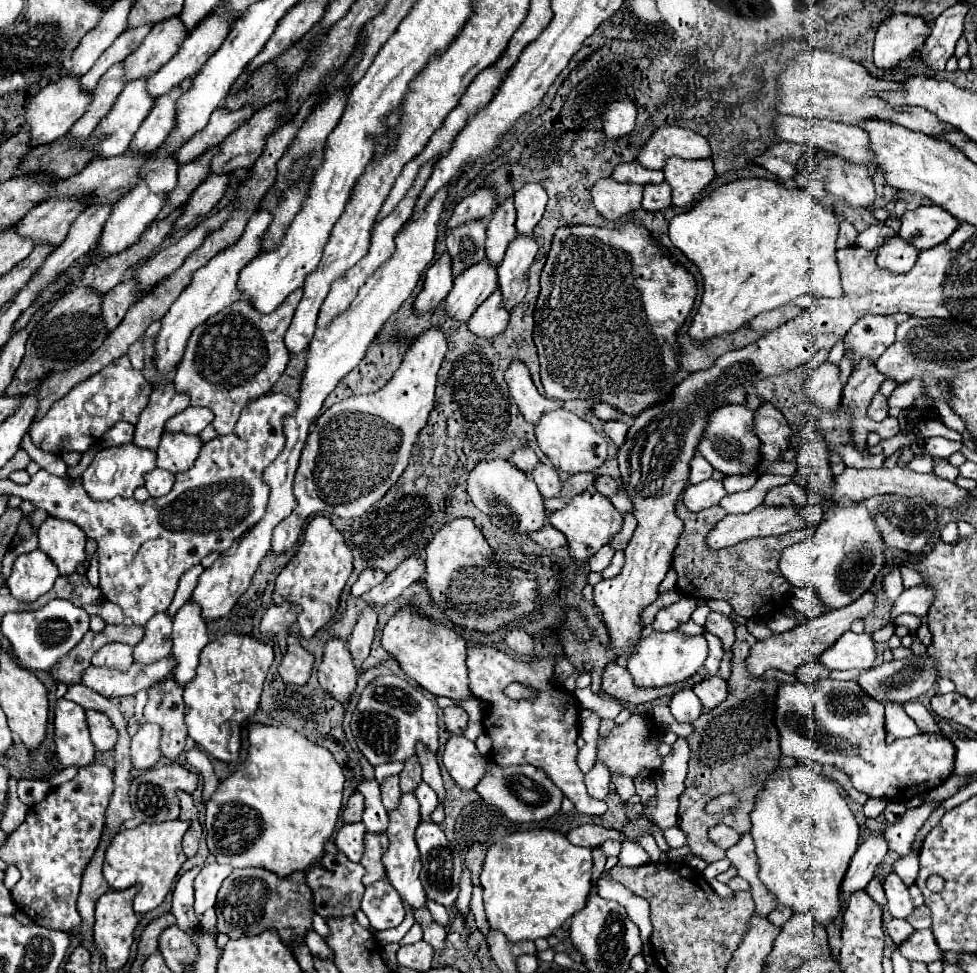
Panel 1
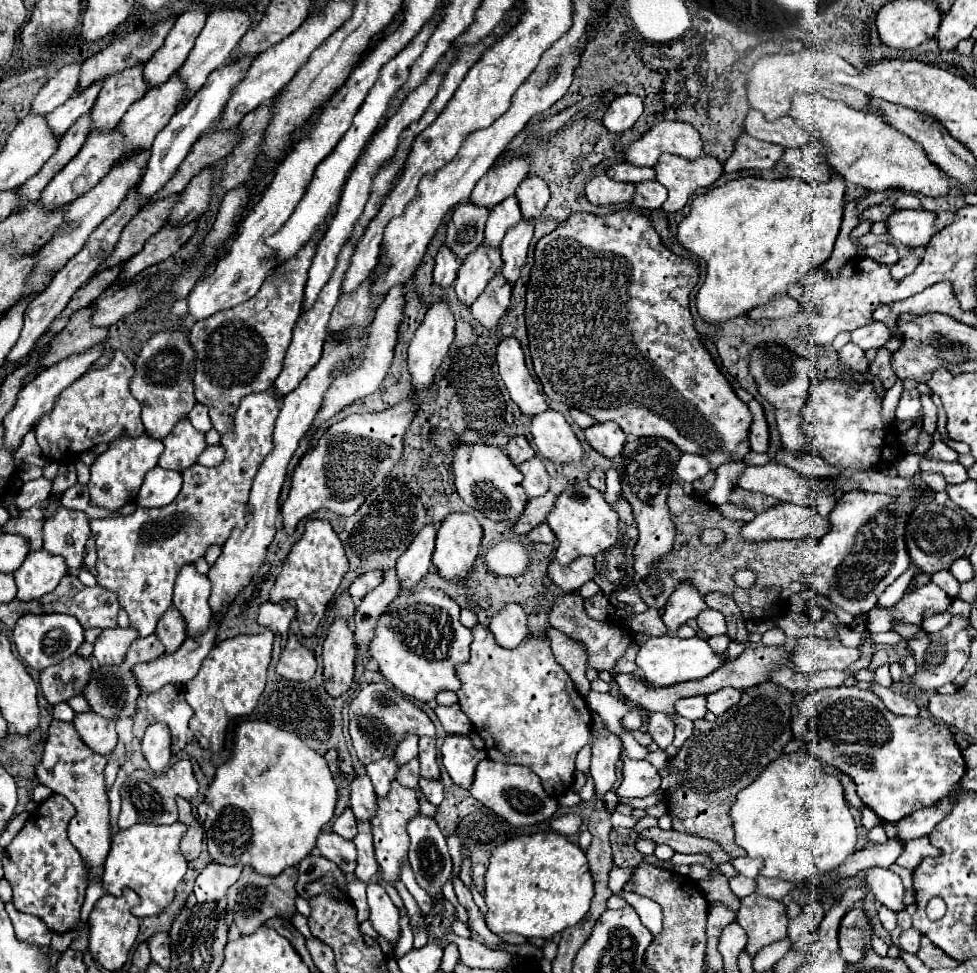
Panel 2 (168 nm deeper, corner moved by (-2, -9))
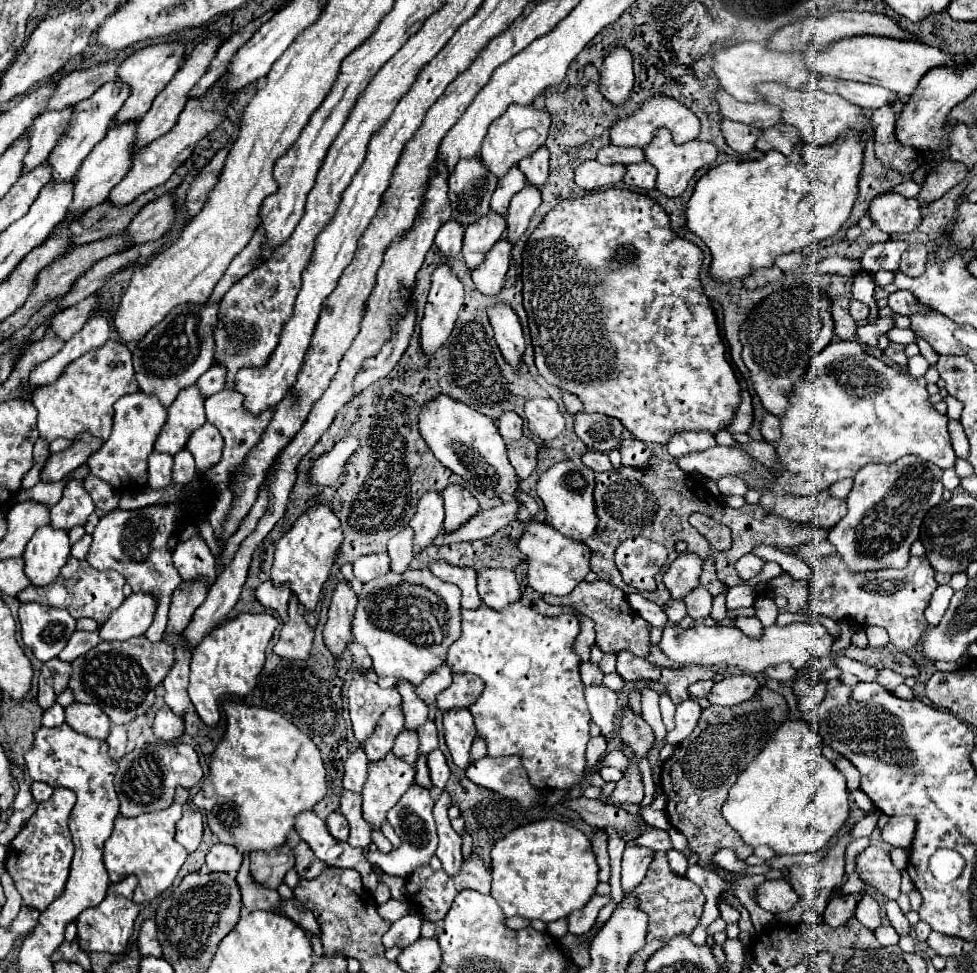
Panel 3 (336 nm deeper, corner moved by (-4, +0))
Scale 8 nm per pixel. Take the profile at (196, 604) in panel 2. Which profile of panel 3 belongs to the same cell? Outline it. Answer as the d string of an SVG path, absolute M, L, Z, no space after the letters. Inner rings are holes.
M195 534L189 540L179 542L173 552L173 562L183 580L197 580L203 576L215 582L217 578L215 556L211 554L201 534Z

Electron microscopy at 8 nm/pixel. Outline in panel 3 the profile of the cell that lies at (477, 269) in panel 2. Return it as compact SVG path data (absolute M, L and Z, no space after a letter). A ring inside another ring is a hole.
M493 210L467 226L463 236L463 258L471 270L481 264L481 258L493 248L493 242L503 238L505 228L505 218Z

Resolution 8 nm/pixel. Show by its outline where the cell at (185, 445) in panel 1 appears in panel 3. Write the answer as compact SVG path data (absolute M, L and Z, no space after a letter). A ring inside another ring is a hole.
M195 384L179 392L175 402L169 406L167 422L155 440L157 452L165 452L173 456L185 448L191 432L207 422L203 412L203 402L205 396Z

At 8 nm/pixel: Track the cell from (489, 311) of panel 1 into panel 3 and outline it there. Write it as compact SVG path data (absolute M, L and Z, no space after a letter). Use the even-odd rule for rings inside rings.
M507 238L495 242L493 250L485 254L485 260L471 274L473 282L477 284L477 290L495 296L497 290L503 288L505 274L509 268L509 254L511 254L511 244Z

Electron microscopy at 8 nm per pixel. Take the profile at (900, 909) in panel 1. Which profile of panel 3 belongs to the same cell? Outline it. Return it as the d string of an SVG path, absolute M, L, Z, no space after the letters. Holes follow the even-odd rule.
M867 846L855 858L857 874L865 884L871 884L887 900L897 900L901 886L901 872L893 866L889 854L877 846Z

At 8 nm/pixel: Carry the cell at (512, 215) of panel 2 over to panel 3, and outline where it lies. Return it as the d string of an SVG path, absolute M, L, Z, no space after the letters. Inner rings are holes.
M513 166L497 184L497 190L491 198L491 208L497 210L499 214L505 214L509 208L509 202L517 190L525 186L525 174L519 170L519 166Z

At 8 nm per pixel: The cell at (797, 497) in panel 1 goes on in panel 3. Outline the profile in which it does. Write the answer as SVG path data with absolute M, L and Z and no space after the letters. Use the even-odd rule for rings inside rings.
M725 476L725 478L719 478L717 480L717 488L723 496L731 496L731 494L745 494L747 490L747 484L739 478L739 476Z

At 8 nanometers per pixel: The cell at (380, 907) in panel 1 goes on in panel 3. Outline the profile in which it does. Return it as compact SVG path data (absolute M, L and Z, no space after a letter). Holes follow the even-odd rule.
M407 914L401 920L391 924L389 932L383 936L383 944L385 948L391 948L391 946L407 948L419 938L419 934L421 934L421 918L417 914Z

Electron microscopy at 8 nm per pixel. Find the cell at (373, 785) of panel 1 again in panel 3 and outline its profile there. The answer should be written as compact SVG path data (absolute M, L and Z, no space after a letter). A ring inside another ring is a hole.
M357 748L357 750L351 752L349 758L345 760L343 788L361 792L361 786L365 784L365 774L367 774L367 756L365 756L363 748Z

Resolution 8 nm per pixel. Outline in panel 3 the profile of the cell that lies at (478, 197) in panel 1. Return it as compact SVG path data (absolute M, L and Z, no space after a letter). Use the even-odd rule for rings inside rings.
M533 104L509 106L509 110L505 110L505 114L501 114L501 118L497 118L489 126L489 132L487 132L483 148L481 148L481 160L485 162L485 166L489 170L493 170L493 174L503 178L511 166L519 164L521 158L533 154L533 150L537 150L545 144L549 124L551 124L551 118L549 118L547 110L539 110Z

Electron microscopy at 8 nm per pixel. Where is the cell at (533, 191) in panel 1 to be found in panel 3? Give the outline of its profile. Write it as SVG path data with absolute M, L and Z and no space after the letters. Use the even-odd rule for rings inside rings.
M541 146L531 156L523 158L519 162L519 166L527 176L527 184L541 188L545 184L545 178L549 176L549 150L545 146Z

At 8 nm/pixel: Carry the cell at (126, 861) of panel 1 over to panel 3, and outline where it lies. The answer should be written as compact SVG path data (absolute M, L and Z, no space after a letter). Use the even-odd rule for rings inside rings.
M175 802L165 810L157 810L157 812L149 812L133 818L125 818L125 816L115 818L113 834L109 836L103 848L103 862L111 882L121 882L129 874L135 874L139 878L139 884L133 892L133 902L141 904L165 892L173 884L185 858L189 856L187 850L179 846L173 838L175 822L179 818L181 818L181 806Z

